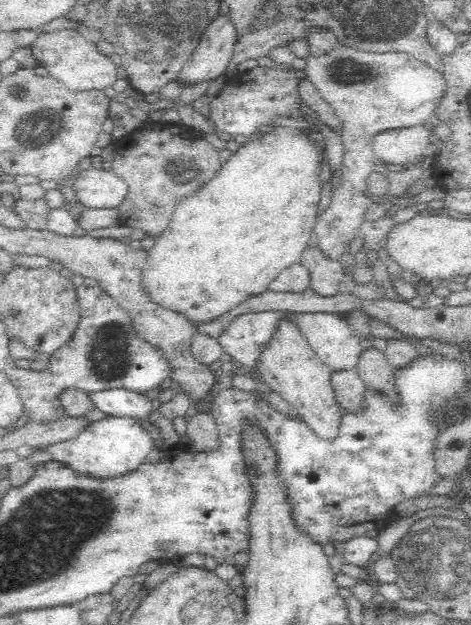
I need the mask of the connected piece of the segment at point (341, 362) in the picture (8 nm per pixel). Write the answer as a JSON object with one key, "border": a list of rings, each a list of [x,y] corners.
{"border":[[[297,314],[298,329],[309,338],[321,362],[333,372],[356,371],[364,351],[361,340],[339,314]]]}

